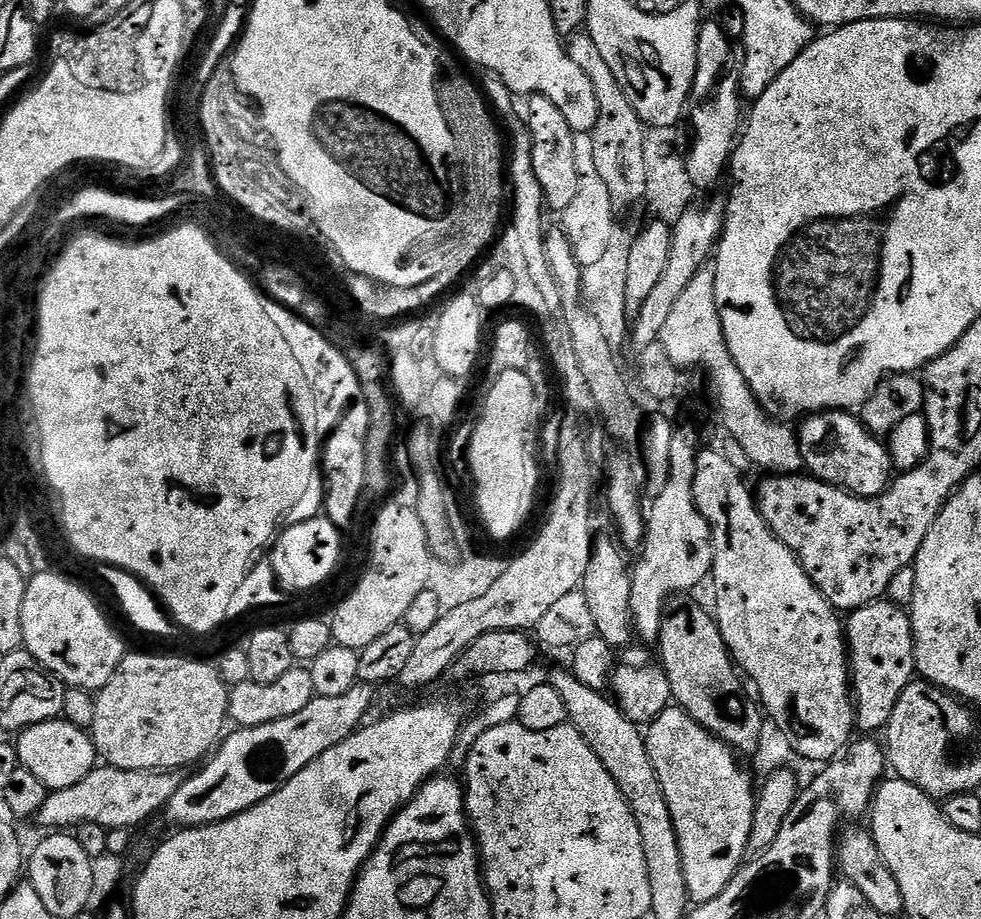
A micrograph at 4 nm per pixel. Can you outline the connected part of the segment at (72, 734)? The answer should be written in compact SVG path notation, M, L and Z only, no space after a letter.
M57 718L25 728L14 740L20 767L30 770L50 790L74 786L97 767L98 757L91 735L68 720Z

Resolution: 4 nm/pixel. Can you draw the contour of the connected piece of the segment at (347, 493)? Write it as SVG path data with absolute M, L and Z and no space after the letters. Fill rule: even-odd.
M355 403L329 433L322 450L322 475L325 481L324 512L340 530L355 517L365 484L365 438L369 426L369 408Z

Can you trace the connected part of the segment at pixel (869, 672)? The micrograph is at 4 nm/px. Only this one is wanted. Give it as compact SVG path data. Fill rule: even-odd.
M887 598L875 600L847 617L846 639L857 729L864 734L883 733L902 690L906 690L917 675L911 615Z

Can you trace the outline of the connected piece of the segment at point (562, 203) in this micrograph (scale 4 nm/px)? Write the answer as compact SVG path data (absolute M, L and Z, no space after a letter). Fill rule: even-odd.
M545 96L527 97L528 112L526 111L526 121L530 132L530 138L533 140L533 164L534 172L538 176L538 183L542 188L545 205L549 209L552 208L556 214L563 214L566 206L570 206L570 202L574 202L574 197L578 195L578 165L574 159L574 138L576 133L570 130L570 122L566 122L566 118L562 118L562 114L552 102Z

